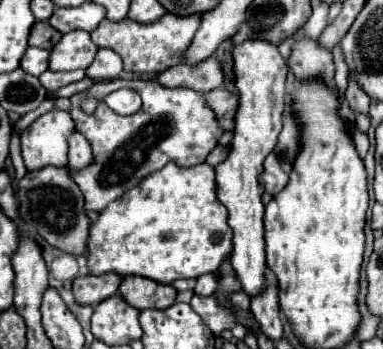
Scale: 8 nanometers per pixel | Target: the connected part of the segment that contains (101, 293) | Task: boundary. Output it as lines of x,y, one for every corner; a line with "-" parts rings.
114,272
100,274
100,276
94,276
94,274
78,276
78,278
74,278
72,292
74,292
74,296
76,296
76,300
80,304
96,306
102,300
110,298
112,294
116,294
120,282
122,282
122,278
116,276

